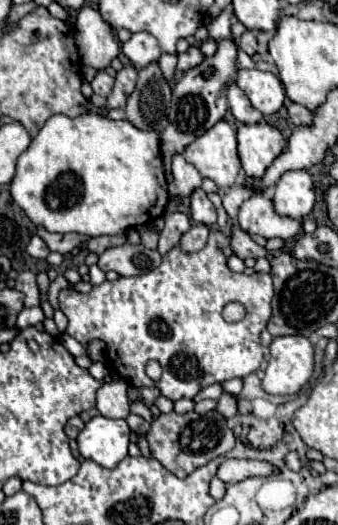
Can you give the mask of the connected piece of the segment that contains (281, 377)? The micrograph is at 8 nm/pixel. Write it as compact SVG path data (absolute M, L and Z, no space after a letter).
M275 337L269 347L269 361L263 389L271 395L297 393L313 373L315 353L307 337Z

